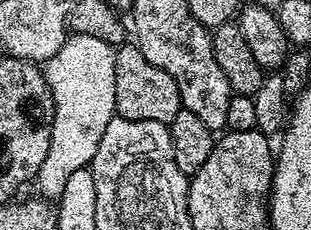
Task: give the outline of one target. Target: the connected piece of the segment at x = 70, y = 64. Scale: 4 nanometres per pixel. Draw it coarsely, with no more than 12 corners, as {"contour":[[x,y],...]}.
{"contour":[[73,34],[43,64],[52,136],[34,180],[59,200],[116,115],[113,44]]}

